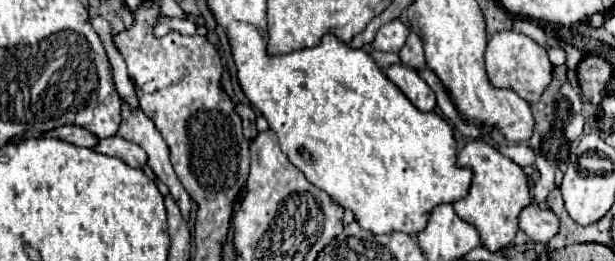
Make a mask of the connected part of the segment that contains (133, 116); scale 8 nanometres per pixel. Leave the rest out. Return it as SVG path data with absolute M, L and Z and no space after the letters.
M123 105L123 121L121 121L121 127L119 127L117 135L127 139L127 141L133 141L141 149L145 149L145 153L149 155L147 165L153 169L157 179L163 181L169 187L175 203L181 209L183 219L189 221L191 197L187 195L181 181L177 179L177 175L171 167L171 161L169 161L169 147L163 141L163 137L159 135L159 131L155 129L153 121L141 109L133 111L129 105Z

